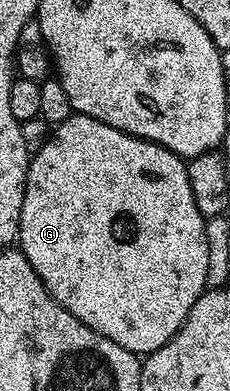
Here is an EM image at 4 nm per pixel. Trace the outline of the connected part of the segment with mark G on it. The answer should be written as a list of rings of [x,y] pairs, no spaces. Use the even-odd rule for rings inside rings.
[[[72,113],[69,120],[54,127],[53,133],[42,148],[30,155],[19,217],[18,249],[22,250],[25,260],[33,264],[33,272],[41,276],[45,288],[57,300],[57,304],[61,304],[61,308],[65,308],[74,318],[81,320],[81,324],[113,340],[113,344],[125,348],[130,354],[146,356],[164,346],[181,328],[195,301],[203,295],[204,290],[208,289],[209,240],[205,236],[206,227],[204,216],[201,212],[197,212],[197,204],[193,201],[193,188],[189,188],[187,162],[156,142],[134,138],[117,128],[109,128],[109,124],[101,124],[101,120]]]

